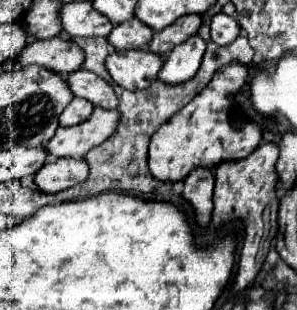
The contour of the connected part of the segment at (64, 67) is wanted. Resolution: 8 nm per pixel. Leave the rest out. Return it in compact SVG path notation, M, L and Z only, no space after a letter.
M51 37L45 41L33 41L29 47L25 47L25 53L21 53L17 59L17 65L39 65L55 73L69 75L71 71L81 69L83 61L85 53L75 41Z

